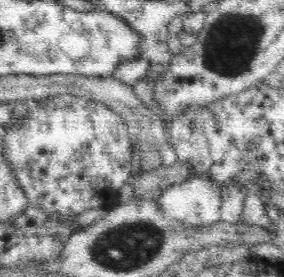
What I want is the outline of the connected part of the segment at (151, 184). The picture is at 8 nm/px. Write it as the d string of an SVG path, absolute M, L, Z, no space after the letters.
M189 158L177 160L174 165L160 166L149 172L137 172L133 181L133 197L158 199L167 188L193 176Z

